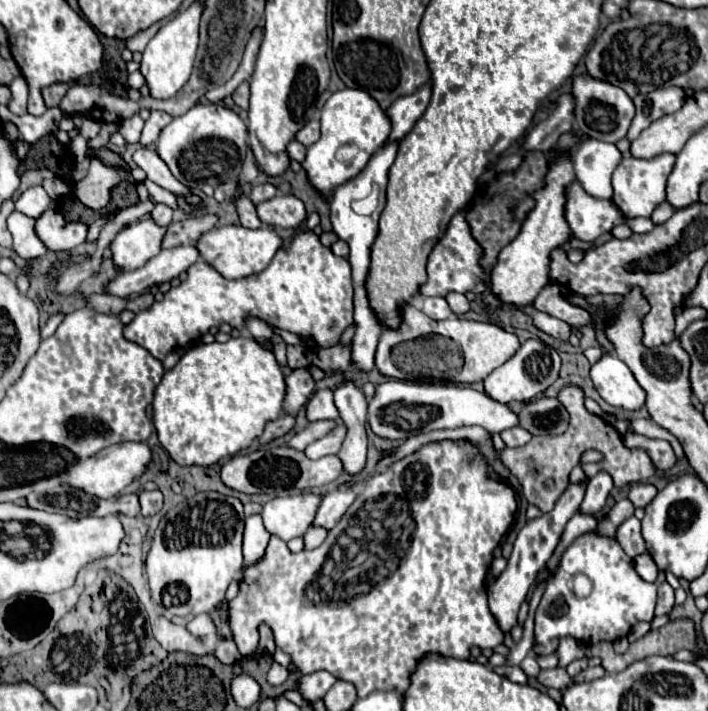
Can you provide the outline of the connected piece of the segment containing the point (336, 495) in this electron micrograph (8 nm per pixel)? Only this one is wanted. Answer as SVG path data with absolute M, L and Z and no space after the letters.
M337 489L327 493L321 499L321 509L317 511L315 525L321 525L325 529L333 529L337 521L345 515L345 511L351 507L355 501L355 491L353 489Z

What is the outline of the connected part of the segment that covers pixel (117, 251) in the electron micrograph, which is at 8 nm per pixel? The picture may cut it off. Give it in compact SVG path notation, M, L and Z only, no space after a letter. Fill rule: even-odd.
M145 219L125 227L111 243L113 263L117 271L141 269L151 257L161 251L161 237L165 227L155 225L153 219Z

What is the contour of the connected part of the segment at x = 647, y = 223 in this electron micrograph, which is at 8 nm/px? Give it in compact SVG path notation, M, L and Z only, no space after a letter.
M627 217L625 225L633 231L633 233L647 233L653 227L653 221L647 217Z

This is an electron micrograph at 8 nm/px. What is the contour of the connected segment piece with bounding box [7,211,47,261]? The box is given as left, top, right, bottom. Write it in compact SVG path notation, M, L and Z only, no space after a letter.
M15 211L7 219L7 227L13 235L13 251L19 257L29 261L29 259L37 259L47 253L45 245L41 245L41 241L37 241L37 235L33 233L33 219L31 217L25 217L23 213Z

